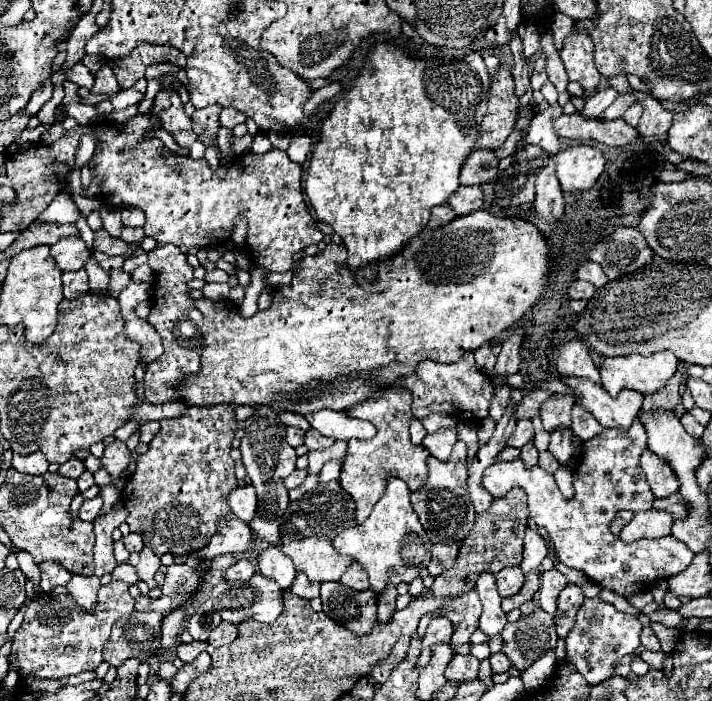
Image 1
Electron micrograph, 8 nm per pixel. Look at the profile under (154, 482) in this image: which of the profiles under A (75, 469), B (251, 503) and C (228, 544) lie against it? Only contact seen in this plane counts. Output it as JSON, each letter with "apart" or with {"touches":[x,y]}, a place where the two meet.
{"A":"apart","B":{"touches":[227,498]},"C":{"touches":[213,534]}}

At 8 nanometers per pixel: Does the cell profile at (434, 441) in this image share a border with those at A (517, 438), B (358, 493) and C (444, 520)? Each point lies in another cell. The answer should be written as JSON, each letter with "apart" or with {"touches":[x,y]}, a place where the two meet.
{"A":"apart","B":{"touches":[427,449]},"C":{"touches":[449,454]}}

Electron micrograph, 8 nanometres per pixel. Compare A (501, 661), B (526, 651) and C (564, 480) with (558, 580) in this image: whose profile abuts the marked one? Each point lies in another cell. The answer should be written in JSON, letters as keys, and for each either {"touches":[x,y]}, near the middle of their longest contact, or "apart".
{"A":"apart","B":{"touches":[546,612]},"C":"apart"}

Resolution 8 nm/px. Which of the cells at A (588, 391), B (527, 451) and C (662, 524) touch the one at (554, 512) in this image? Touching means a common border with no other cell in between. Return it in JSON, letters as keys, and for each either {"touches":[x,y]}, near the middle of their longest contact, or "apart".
{"A":{"touches":[620,427]},"B":{"touches":[526,466]},"C":{"touches":[641,539]}}

